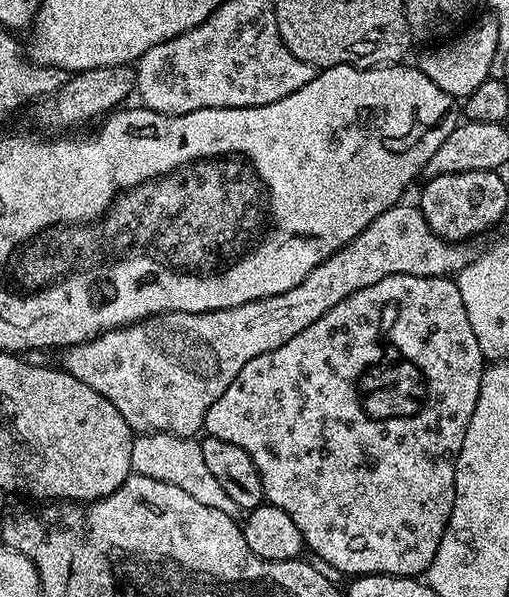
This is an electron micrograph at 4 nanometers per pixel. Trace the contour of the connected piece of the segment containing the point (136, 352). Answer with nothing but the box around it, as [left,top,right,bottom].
[60,202,475,437]

